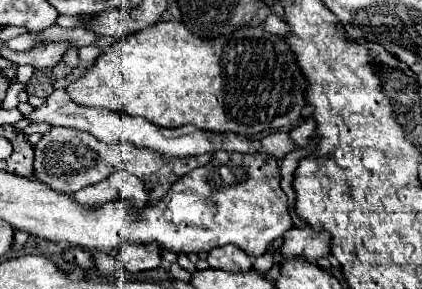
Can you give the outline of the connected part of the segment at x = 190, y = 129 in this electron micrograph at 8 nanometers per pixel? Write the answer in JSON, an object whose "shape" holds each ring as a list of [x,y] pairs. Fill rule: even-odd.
{"shape":[[[55,89],[45,99],[45,103],[41,107],[33,109],[33,113],[27,115],[25,119],[29,119],[31,123],[75,127],[75,129],[81,129],[81,131],[95,135],[99,141],[105,141],[105,143],[127,141],[127,143],[133,143],[135,147],[145,147],[145,149],[163,153],[165,157],[203,155],[203,153],[213,153],[217,149],[235,151],[235,153],[257,153],[259,151],[259,141],[251,141],[251,139],[245,139],[245,137],[235,135],[235,133],[209,133],[209,131],[195,129],[193,125],[185,125],[185,127],[177,127],[177,129],[165,129],[165,127],[157,127],[157,125],[149,123],[145,117],[131,117],[131,115],[113,113],[113,111],[105,111],[105,109],[81,107],[81,105],[69,101],[69,95],[67,95],[65,89]]]}

